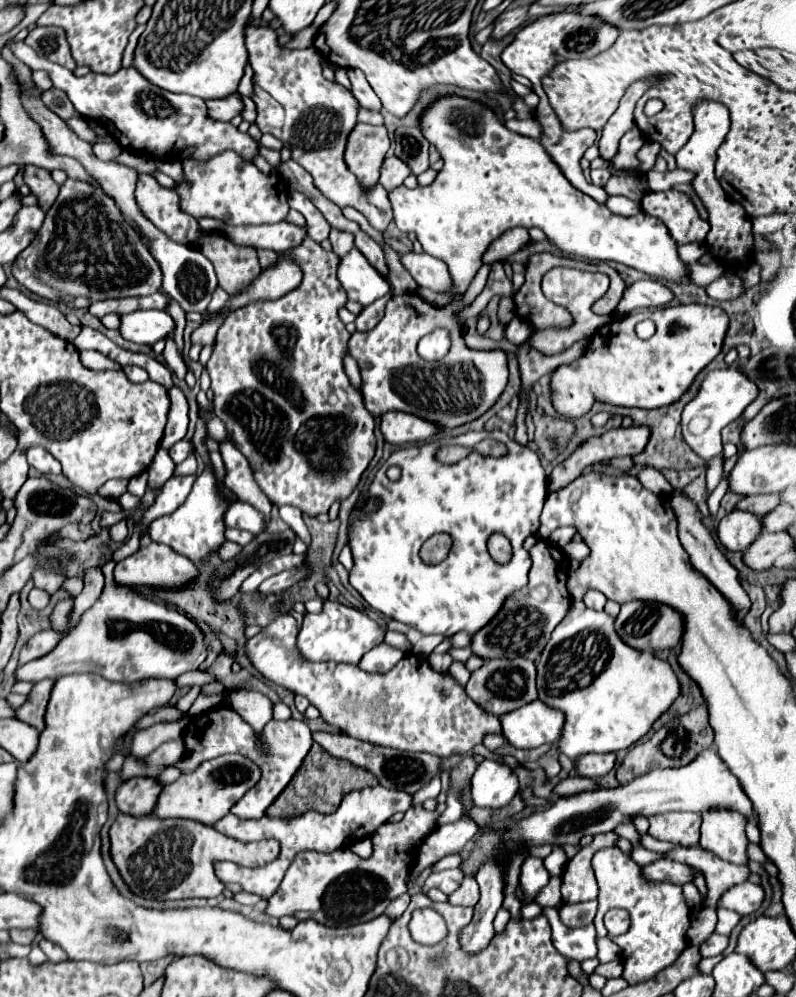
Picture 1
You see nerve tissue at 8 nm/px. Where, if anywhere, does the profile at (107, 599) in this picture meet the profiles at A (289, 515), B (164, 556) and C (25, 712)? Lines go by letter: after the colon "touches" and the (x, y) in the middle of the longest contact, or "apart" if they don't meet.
A: apart
B: touches (114, 578)
C: touches (45, 678)

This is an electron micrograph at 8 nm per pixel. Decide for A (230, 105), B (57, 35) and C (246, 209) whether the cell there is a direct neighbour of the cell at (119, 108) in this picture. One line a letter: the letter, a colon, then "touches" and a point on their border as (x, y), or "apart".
A: touches (211, 117)
B: touches (46, 58)
C: touches (222, 153)

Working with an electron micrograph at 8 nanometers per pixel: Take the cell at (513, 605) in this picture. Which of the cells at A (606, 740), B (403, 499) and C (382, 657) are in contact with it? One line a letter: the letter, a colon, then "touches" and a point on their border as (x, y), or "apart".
A: touches (551, 633)
B: touches (510, 594)
C: apart

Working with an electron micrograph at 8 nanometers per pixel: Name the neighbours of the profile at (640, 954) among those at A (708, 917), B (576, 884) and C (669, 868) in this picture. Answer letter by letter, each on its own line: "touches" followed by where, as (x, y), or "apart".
A: touches (688, 928)
B: touches (593, 869)
C: touches (658, 881)

